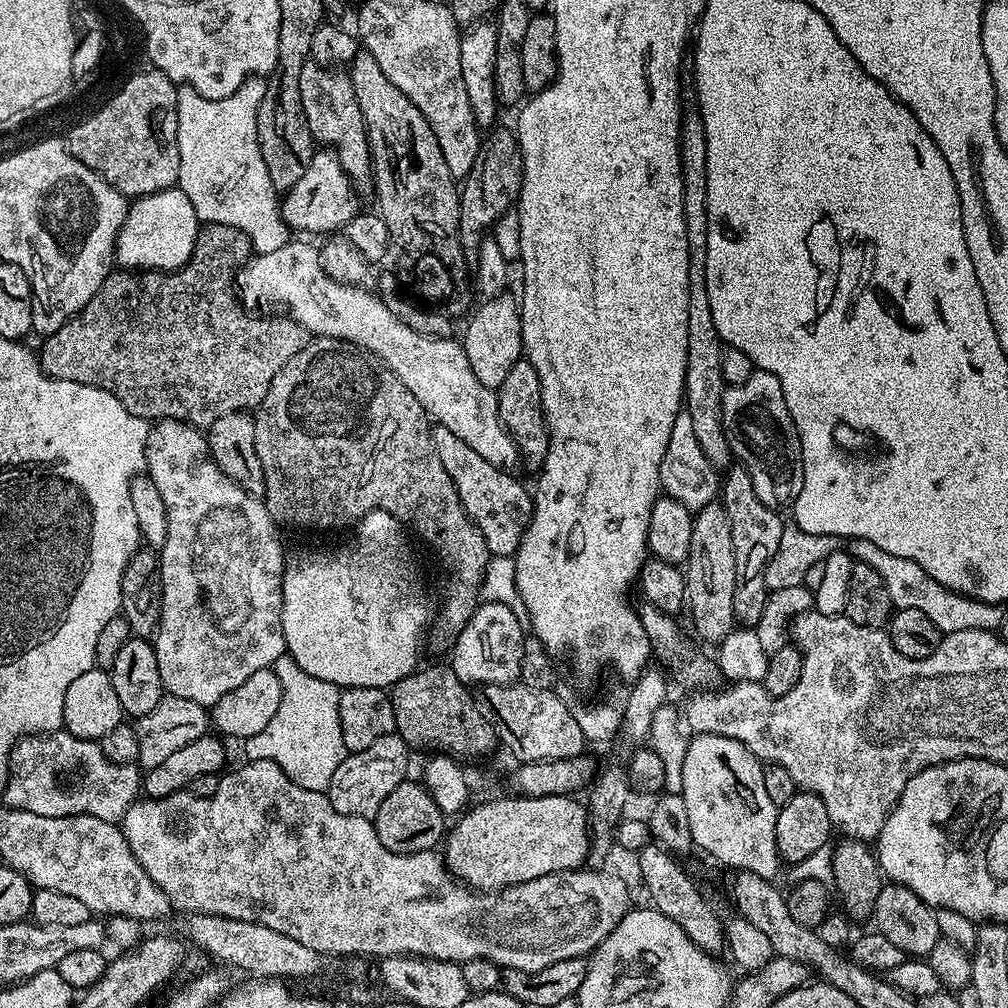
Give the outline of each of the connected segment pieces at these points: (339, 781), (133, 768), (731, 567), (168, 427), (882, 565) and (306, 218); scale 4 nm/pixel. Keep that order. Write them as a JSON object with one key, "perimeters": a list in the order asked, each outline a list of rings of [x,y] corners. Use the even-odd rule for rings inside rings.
{"perimeters":[[[[395,734],[386,738],[378,738],[378,742],[366,746],[366,750],[358,750],[345,755],[344,761],[334,770],[334,778],[330,778],[326,795],[329,802],[338,810],[338,814],[347,816],[375,817],[378,806],[386,799],[386,794],[394,790],[409,775],[409,745]]],[[[61,730],[28,734],[16,741],[8,757],[8,783],[3,785],[3,803],[9,808],[30,810],[30,814],[46,814],[46,818],[93,816],[113,822],[123,821],[124,811],[142,792],[142,772],[136,764],[115,764],[104,757],[95,740],[75,737]]],[[[723,503],[707,504],[701,512],[695,513],[689,556],[683,573],[687,615],[692,615],[696,632],[706,643],[719,646],[726,634],[730,634],[733,628],[737,627],[734,614],[734,586],[738,579],[736,559],[730,518]]],[[[161,420],[151,425],[146,445],[146,475],[158,486],[158,494],[162,494],[162,502],[166,506],[166,542],[158,549],[158,575],[162,586],[162,610],[160,624],[154,633],[154,647],[158,658],[158,674],[162,674],[164,691],[169,696],[186,698],[190,702],[198,702],[211,706],[218,702],[224,694],[230,694],[237,686],[242,686],[250,674],[263,668],[272,668],[278,657],[285,655],[284,635],[280,619],[282,618],[282,578],[284,577],[284,561],[286,551],[280,545],[278,526],[272,521],[272,515],[266,510],[263,499],[259,495],[242,490],[218,467],[212,453],[208,450],[208,437],[199,428],[184,424],[181,420]]],[[[851,539],[849,545],[849,555],[855,561],[870,566],[881,575],[886,590],[889,591],[892,605],[897,611],[902,609],[920,610],[922,614],[926,614],[926,618],[929,618],[930,622],[934,623],[934,626],[938,626],[943,635],[968,629],[997,631],[1000,628],[1001,620],[1006,615],[1005,609],[1001,605],[982,603],[973,600],[972,597],[952,592],[930,579],[912,559],[887,554],[869,539]]],[[[316,150],[313,151],[306,174],[302,174],[295,186],[283,193],[278,204],[280,219],[296,234],[332,232],[335,228],[336,231],[343,230],[350,218],[359,216],[362,211],[359,195],[361,193],[346,170],[342,170],[336,153],[331,150]]]]}

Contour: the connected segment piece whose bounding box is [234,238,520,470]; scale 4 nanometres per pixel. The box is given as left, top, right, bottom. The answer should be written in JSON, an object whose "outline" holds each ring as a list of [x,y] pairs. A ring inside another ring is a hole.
{"outline":[[[292,238],[282,245],[279,250],[270,250],[253,255],[248,263],[241,266],[236,274],[235,291],[238,299],[248,310],[279,310],[296,320],[316,338],[331,338],[334,340],[346,340],[349,344],[355,344],[363,348],[371,356],[376,356],[388,369],[418,398],[418,402],[429,417],[439,427],[450,430],[450,434],[462,438],[466,446],[471,446],[481,458],[486,458],[494,466],[505,470],[512,470],[520,460],[520,451],[516,448],[514,438],[506,430],[506,426],[500,417],[497,389],[482,386],[474,370],[470,370],[470,358],[466,358],[466,350],[459,339],[447,336],[427,336],[418,334],[418,330],[410,330],[390,310],[375,291],[355,284],[343,284],[334,278],[330,278],[320,264],[320,248],[317,245],[307,244],[307,239]]]}

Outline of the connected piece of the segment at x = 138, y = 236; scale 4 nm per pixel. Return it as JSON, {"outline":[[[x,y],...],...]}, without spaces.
{"outline":[[[178,186],[133,199],[128,219],[124,221],[124,225],[120,228],[120,235],[116,238],[115,263],[124,270],[175,272],[190,258],[201,227],[202,222],[196,217],[196,211],[190,198],[186,198],[186,194]]]}

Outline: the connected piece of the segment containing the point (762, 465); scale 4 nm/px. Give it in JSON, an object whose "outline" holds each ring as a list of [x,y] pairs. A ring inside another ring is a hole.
{"outline":[[[753,370],[746,382],[725,387],[722,426],[733,457],[743,464],[750,474],[750,482],[754,482],[754,494],[766,506],[787,509],[802,490],[804,463],[798,430],[782,394],[782,382],[774,374]]]}

